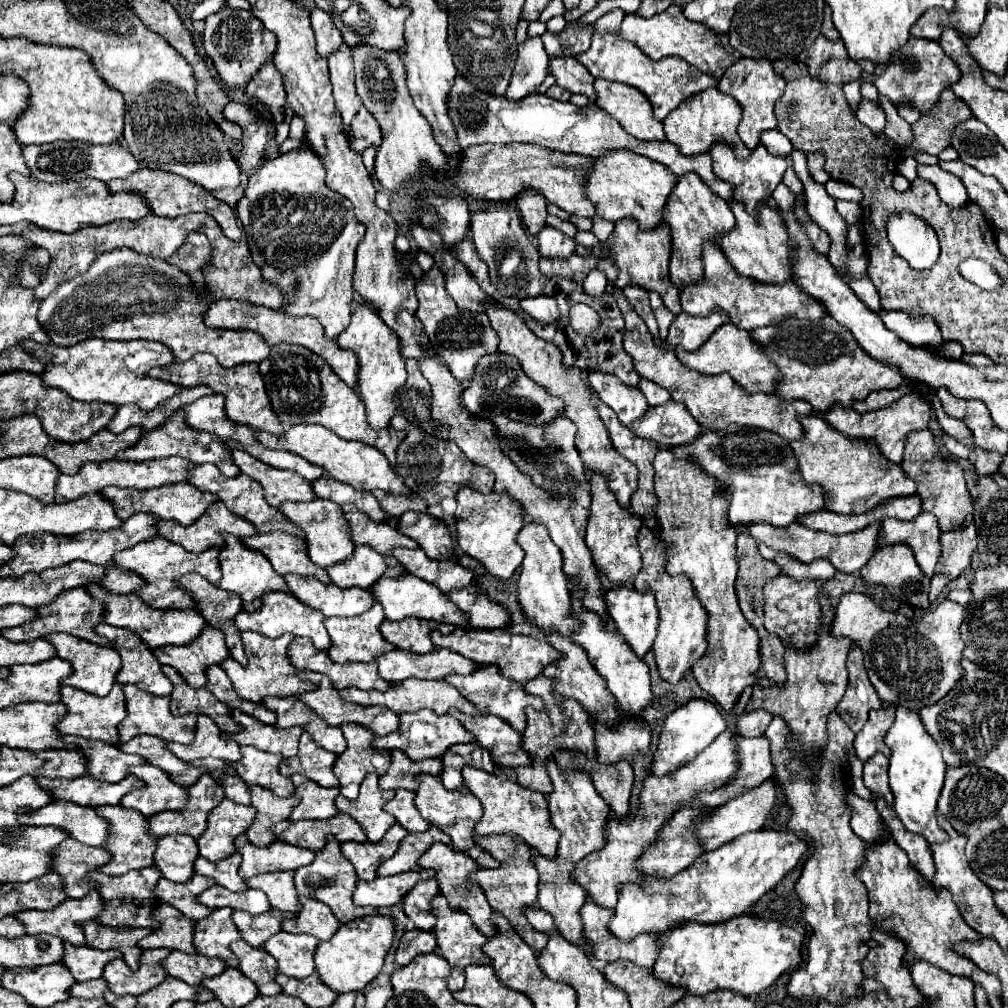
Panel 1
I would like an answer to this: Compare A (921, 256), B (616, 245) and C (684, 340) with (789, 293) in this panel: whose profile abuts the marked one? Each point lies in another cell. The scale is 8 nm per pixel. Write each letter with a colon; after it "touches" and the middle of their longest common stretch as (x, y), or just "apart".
A: apart
B: touches (679, 301)
C: touches (707, 315)

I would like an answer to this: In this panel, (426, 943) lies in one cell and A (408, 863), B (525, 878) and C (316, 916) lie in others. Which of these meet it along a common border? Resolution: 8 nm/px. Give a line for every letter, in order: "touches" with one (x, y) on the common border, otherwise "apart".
A: apart
B: apart
C: apart

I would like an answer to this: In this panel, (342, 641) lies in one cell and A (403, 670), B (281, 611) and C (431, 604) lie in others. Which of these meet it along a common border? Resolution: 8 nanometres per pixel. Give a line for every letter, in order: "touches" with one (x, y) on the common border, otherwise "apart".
A: touches (383, 653)
B: touches (327, 633)
C: touches (382, 609)

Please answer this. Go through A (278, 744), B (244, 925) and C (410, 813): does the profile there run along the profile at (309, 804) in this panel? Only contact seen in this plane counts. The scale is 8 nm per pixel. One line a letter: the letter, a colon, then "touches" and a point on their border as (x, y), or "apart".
A: apart
B: apart
C: apart

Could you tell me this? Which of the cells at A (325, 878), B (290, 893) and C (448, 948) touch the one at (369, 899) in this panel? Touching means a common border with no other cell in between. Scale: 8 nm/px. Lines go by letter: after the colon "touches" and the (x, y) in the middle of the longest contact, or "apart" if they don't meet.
A: touches (356, 903)
B: apart
C: apart

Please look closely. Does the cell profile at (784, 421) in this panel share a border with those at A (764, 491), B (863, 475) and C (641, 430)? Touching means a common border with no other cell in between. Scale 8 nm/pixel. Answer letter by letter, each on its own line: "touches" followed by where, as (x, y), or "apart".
A: touches (749, 426)
B: touches (801, 426)
C: touches (688, 412)

